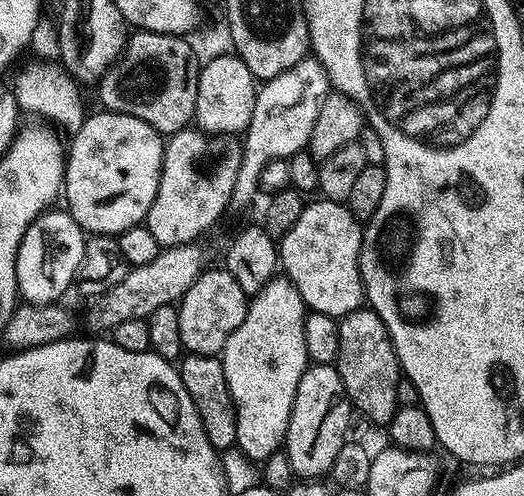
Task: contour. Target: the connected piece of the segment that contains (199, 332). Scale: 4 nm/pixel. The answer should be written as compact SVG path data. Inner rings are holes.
M204 268L177 305L181 319L181 343L184 350L187 353L210 357L222 354L225 343L229 343L229 335L233 335L233 331L241 327L247 314L248 304L249 294L241 291L237 279L229 275L227 268Z

